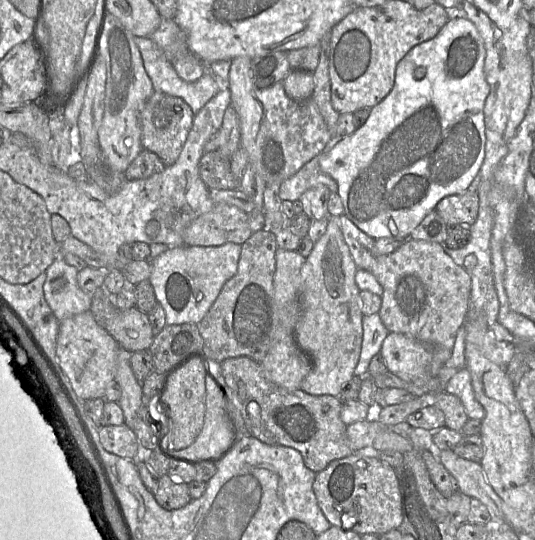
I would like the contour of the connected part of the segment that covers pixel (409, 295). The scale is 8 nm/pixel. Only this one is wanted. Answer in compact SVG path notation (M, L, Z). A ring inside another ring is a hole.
M341 215L339 217L339 220L340 220L340 227L343 233L344 240L349 248L351 257L355 262L356 266L360 269L364 269L365 271L370 272L377 279L377 281L380 283L380 285L383 288L383 295L381 299L381 308L379 311L379 315L384 326L387 328L389 332L401 333L426 344L432 353L432 362L430 365L430 376L437 376L439 372L446 366L448 360L451 358L458 330L464 324L466 314L469 308L469 302L470 302L471 277L469 276L469 274L467 274L467 272L463 267L457 265L453 261L453 259L446 254L443 244L408 238L407 240L400 242L400 245L394 252L388 255L380 255L377 253L375 249L375 242L376 242L375 239L373 239L372 237L364 233L362 230L360 230L347 216Z

